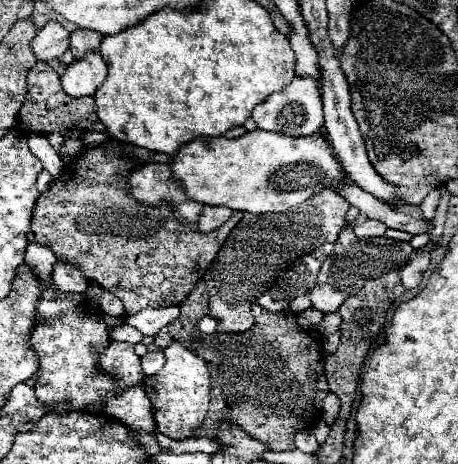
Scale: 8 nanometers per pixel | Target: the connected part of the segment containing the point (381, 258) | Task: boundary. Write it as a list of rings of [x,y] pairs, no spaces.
[[[350,207],[347,213],[347,224],[343,226],[343,230],[339,234],[331,256],[327,256],[327,260],[323,262],[317,282],[311,290],[311,302],[323,314],[337,312],[339,306],[349,296],[353,296],[359,288],[363,288],[363,284],[367,280],[379,278],[381,274],[385,274],[389,270],[401,270],[403,264],[407,264],[407,260],[411,260],[411,246],[407,242],[395,242],[389,238],[357,238],[351,228],[351,221],[358,216],[359,210]]]

